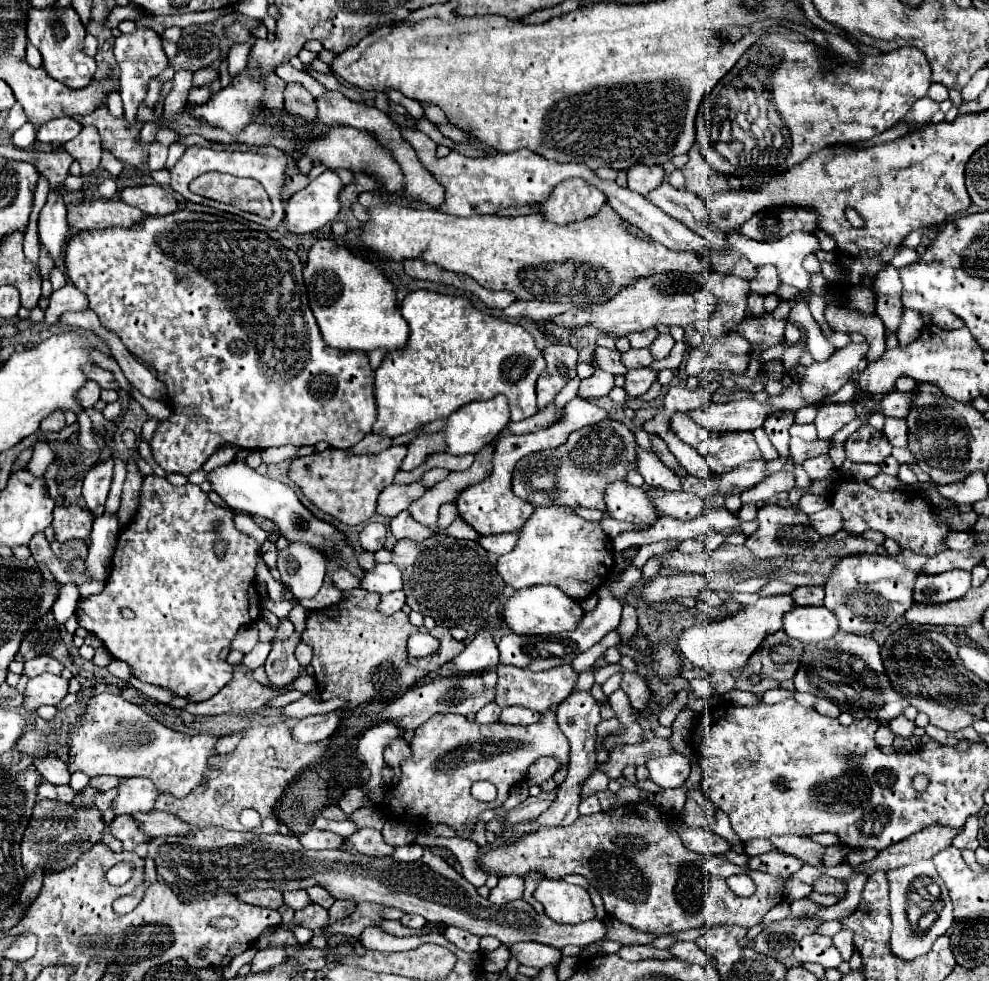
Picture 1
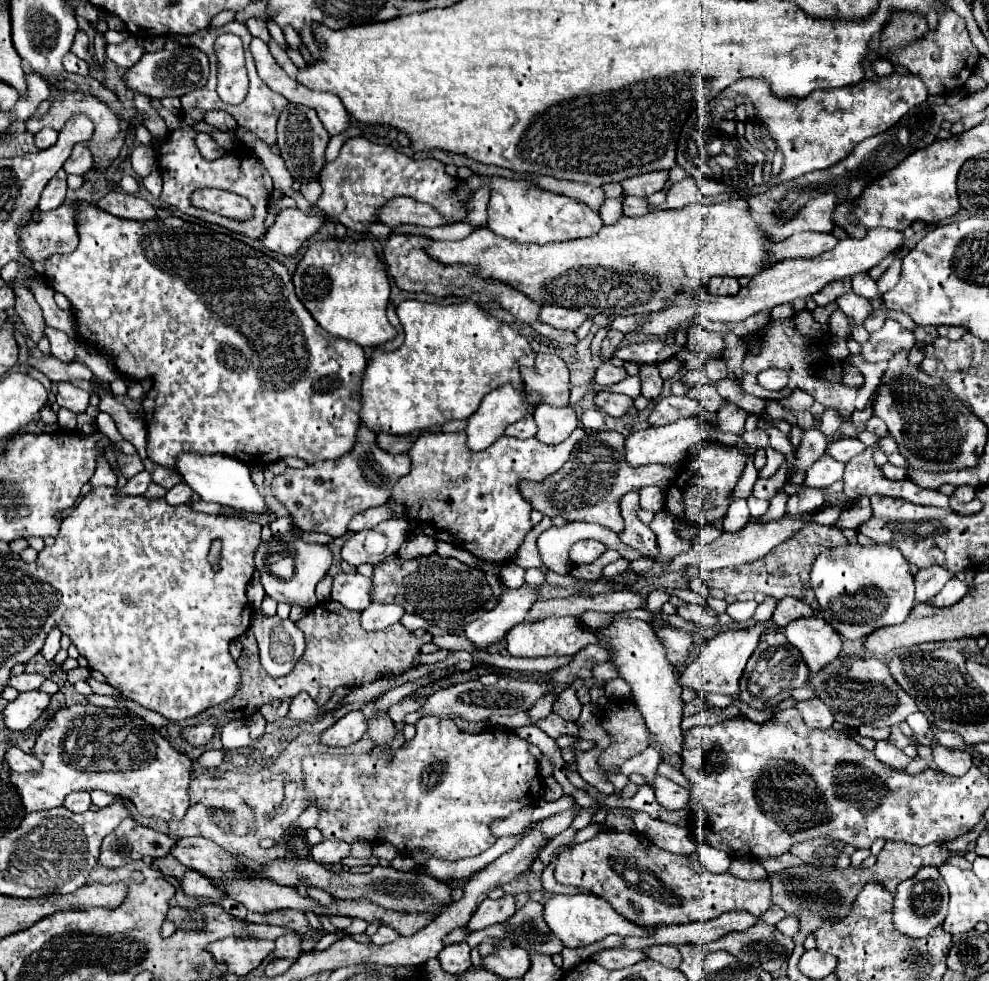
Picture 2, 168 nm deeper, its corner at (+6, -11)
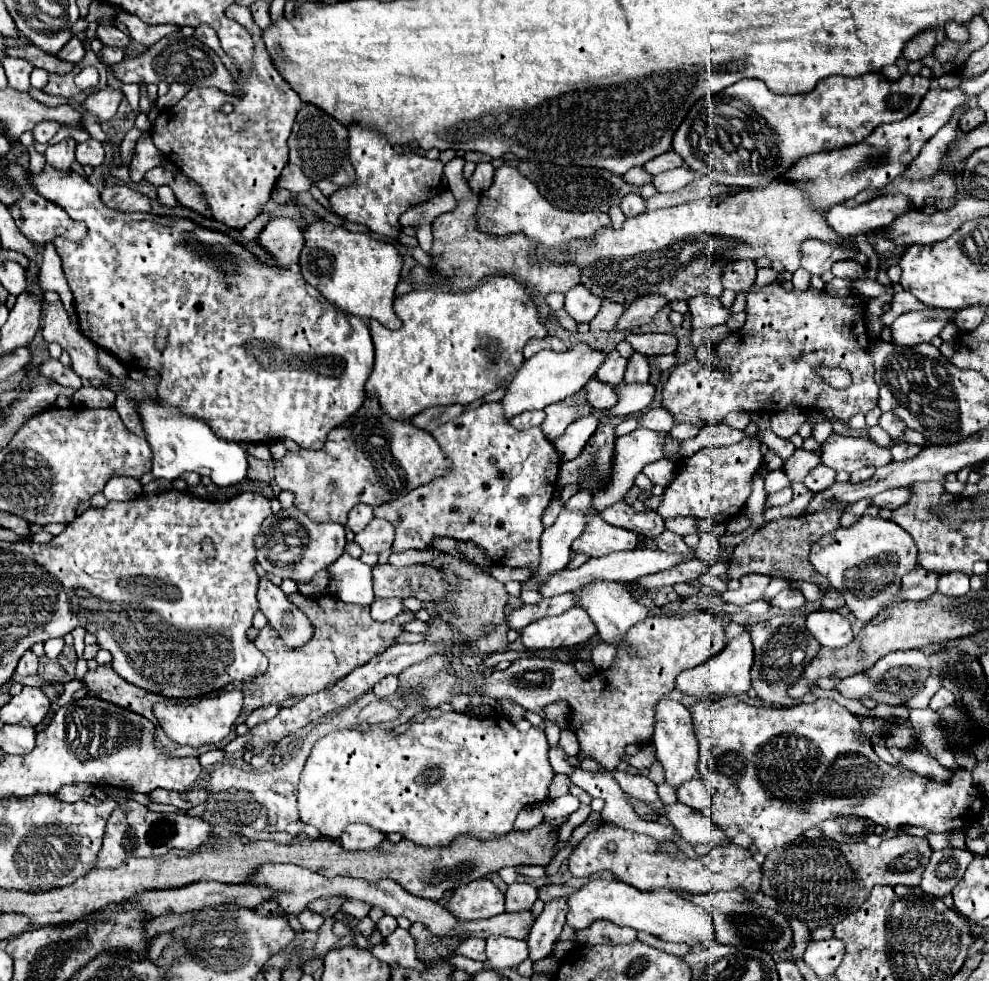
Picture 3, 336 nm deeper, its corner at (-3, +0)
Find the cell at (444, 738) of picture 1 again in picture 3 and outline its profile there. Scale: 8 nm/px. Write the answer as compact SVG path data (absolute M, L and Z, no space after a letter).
M457 711L443 713L439 717L427 717L421 723L413 723L409 727L409 731L403 735L395 735L393 731L381 731L381 729L371 729L367 733L365 731L349 731L349 729L335 731L335 733L325 735L323 739L319 739L311 749L311 755L305 763L305 769L301 773L301 783L299 783L299 801L297 801L299 815L301 815L303 823L315 825L321 831L321 835L325 835L329 839L337 839L339 833L343 833L343 829L351 823L365 823L369 827L379 829L385 835L401 833L403 839L409 839L415 845L425 845L425 847L449 847L455 839L459 839L463 835L475 837L479 841L497 839L497 837L507 835L513 829L515 817L523 807L529 807L529 805L535 805L535 803L541 803L547 799L547 787L555 775L549 765L549 759L547 759L547 749L549 749L547 737L537 727L531 727L529 731L519 731L509 719L503 719L503 717L501 719L499 717L473 717L469 713L457 713Z

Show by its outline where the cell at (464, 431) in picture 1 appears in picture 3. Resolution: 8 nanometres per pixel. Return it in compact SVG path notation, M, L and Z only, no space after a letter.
M581 343L565 353L555 353L555 351L539 351L531 359L527 359L519 371L513 375L513 379L507 383L505 395L501 399L503 407L503 417L511 421L515 415L531 409L545 409L551 403L559 403L565 397L575 395L585 387L585 383L595 375L599 365L603 363L605 353L591 349L589 345Z

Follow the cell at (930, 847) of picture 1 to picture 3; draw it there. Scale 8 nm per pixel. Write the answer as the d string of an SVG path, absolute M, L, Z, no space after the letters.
M897 835L897 837L893 837L893 839L885 839L879 847L869 847L869 845L865 845L865 843L853 843L853 845L849 845L849 843L835 843L835 841L829 841L829 839L825 839L825 837L817 837L817 839L797 837L791 845L783 847L783 849L777 849L775 853L769 853L769 855L765 857L765 861L763 861L763 865L761 865L761 867L763 867L763 895L775 897L775 899L779 901L779 909L781 909L785 915L797 917L799 921L807 923L809 929L815 929L815 927L821 927L821 925L831 925L831 927L835 927L835 925L837 925L839 921L843 921L847 915L851 915L853 911L857 911L857 907L859 907L861 903L867 901L867 897L869 897L869 893L871 893L871 889L873 889L875 885L907 885L907 887L917 887L917 885L919 885L921 873L923 873L923 869L925 869L925 867L921 867L921 865L929 859L931 847L929 847L929 843L923 843L923 847L919 847L917 841L923 841L923 839L909 837L909 835Z

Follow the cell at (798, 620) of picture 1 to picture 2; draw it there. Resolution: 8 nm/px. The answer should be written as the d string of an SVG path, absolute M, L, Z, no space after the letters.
M822 618L794 620L784 628L784 634L792 646L796 646L810 668L810 678L816 676L826 664L838 658L842 640L840 634Z

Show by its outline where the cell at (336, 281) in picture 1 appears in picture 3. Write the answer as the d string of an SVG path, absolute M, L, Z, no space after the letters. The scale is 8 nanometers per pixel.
M317 221L305 229L305 247L299 257L301 275L329 303L363 321L377 319L387 329L399 329L401 319L393 309L395 287L399 283L403 259L395 245L373 241L365 233L351 233L345 227Z

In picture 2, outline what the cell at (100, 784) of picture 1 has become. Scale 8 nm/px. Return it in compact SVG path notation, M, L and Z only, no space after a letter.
M72 792L64 800L64 808L70 812L86 812L90 808L90 794L88 792Z

